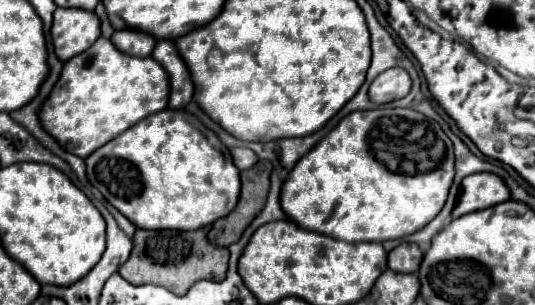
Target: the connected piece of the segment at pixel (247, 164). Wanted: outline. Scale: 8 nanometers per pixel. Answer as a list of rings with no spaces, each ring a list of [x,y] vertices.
[[[236,147],[236,149],[232,149],[230,153],[232,153],[232,157],[234,157],[234,165],[236,165],[240,171],[250,169],[250,167],[258,161],[258,157],[254,155],[254,151],[244,149],[244,147]]]

